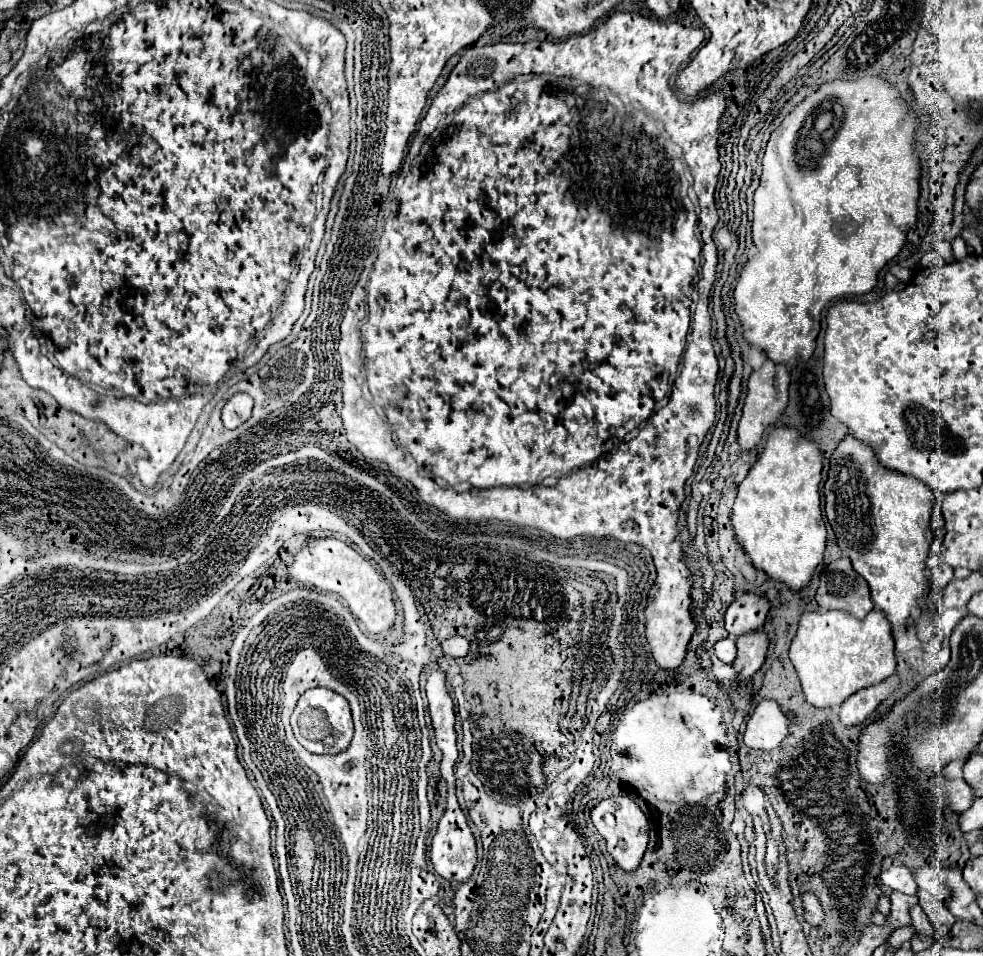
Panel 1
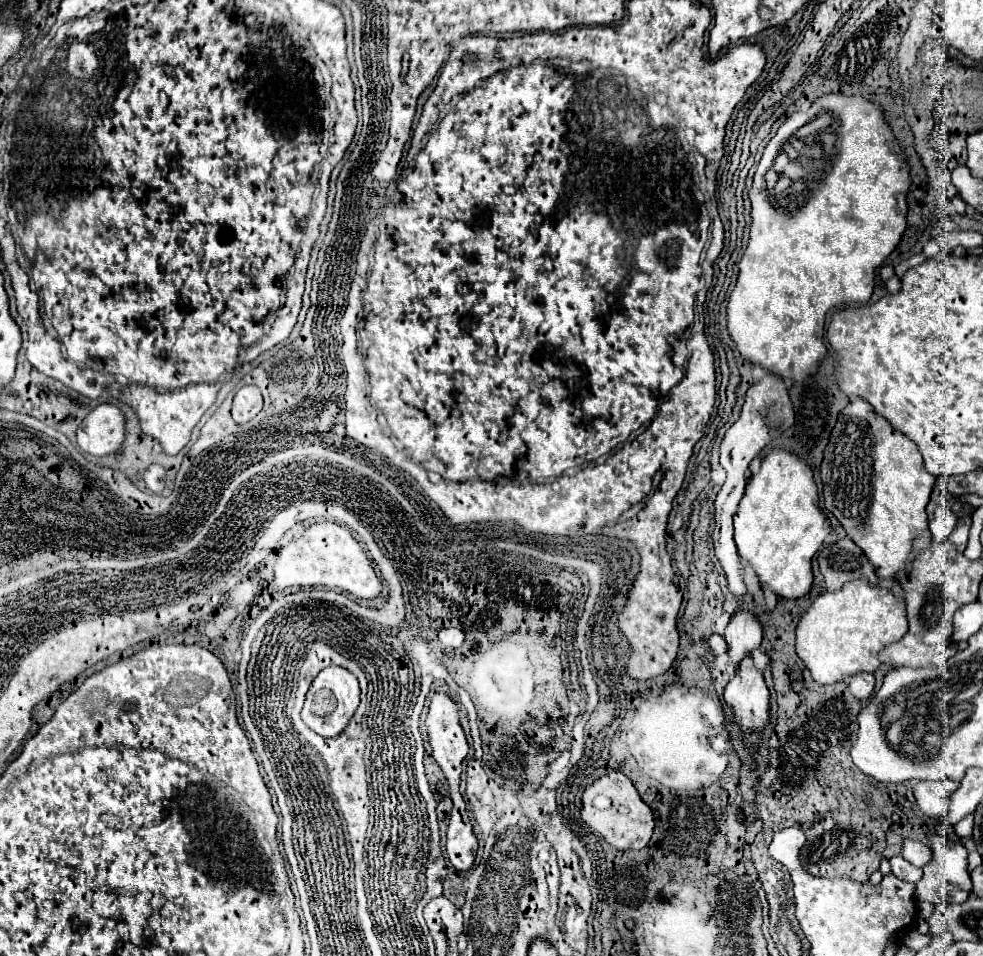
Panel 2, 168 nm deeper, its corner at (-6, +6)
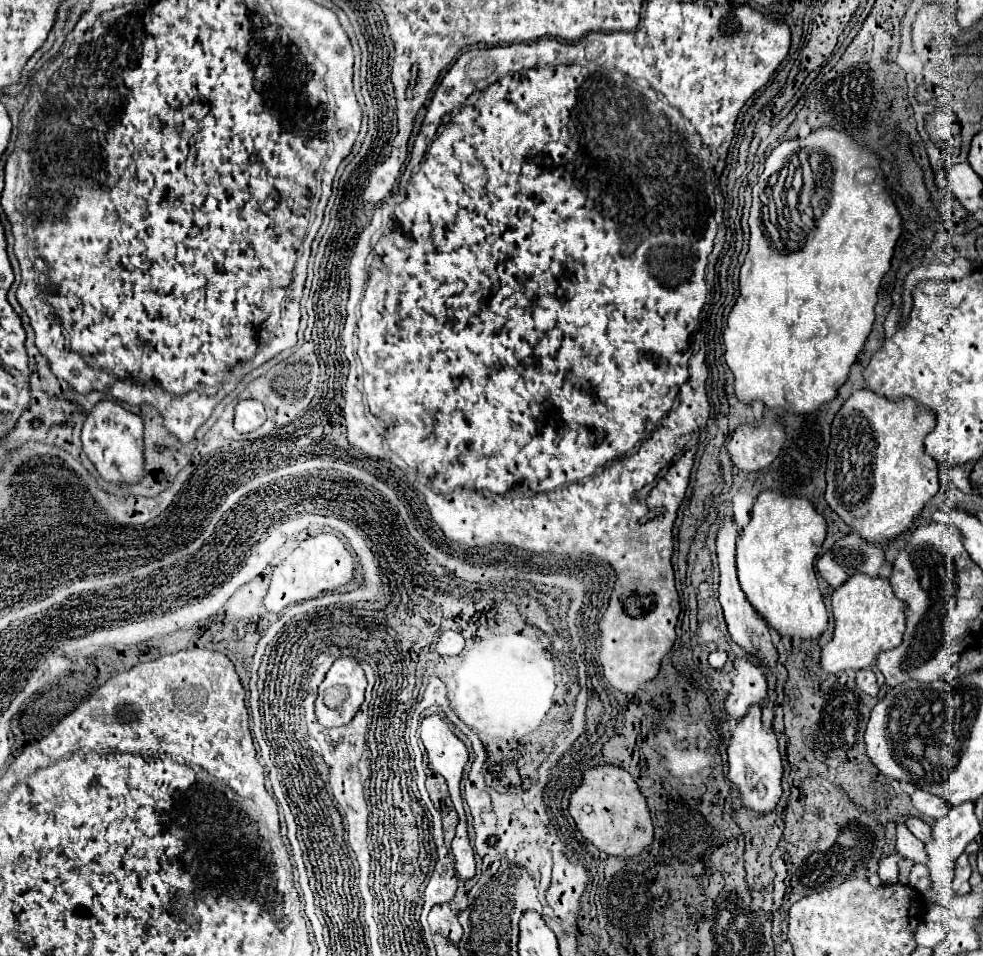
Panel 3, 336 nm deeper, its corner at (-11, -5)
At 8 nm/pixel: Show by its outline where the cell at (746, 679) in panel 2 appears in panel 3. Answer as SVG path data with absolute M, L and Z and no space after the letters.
M751 709L751 713L743 717L743 721L737 721L727 755L729 755L727 779L739 791L743 807L751 809L757 815L773 811L783 793L781 789L783 765L781 755L777 751L777 735L773 731L765 731L761 725L761 709Z

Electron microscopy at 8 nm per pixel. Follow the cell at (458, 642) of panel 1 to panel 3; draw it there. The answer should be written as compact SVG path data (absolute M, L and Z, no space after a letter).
M445 631L441 633L437 641L437 653L439 655L457 655L463 649L463 637L457 631Z

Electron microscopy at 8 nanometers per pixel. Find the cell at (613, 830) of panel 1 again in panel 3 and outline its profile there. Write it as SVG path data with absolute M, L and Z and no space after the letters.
M597 765L583 773L581 785L571 793L569 813L581 835L607 855L633 857L653 841L651 815L633 777L617 765Z

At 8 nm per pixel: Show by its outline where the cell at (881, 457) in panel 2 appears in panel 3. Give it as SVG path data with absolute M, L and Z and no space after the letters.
M871 389L853 391L837 411L827 449L825 499L863 539L889 543L913 529L915 517L939 491L937 463L925 453L923 443L933 427L935 415L927 405L911 397L893 401Z

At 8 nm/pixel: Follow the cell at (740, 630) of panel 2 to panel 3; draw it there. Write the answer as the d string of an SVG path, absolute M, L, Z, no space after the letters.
M747 657L735 667L737 675L733 679L733 689L725 701L725 711L731 721L739 721L747 715L749 707L763 705L767 699L767 681L763 669L753 665Z

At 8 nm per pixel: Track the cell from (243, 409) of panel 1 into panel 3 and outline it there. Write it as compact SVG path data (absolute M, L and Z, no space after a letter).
M247 399L239 401L235 407L235 429L239 433L251 433L259 429L265 423L265 419L265 409L263 405L259 405L259 401Z

